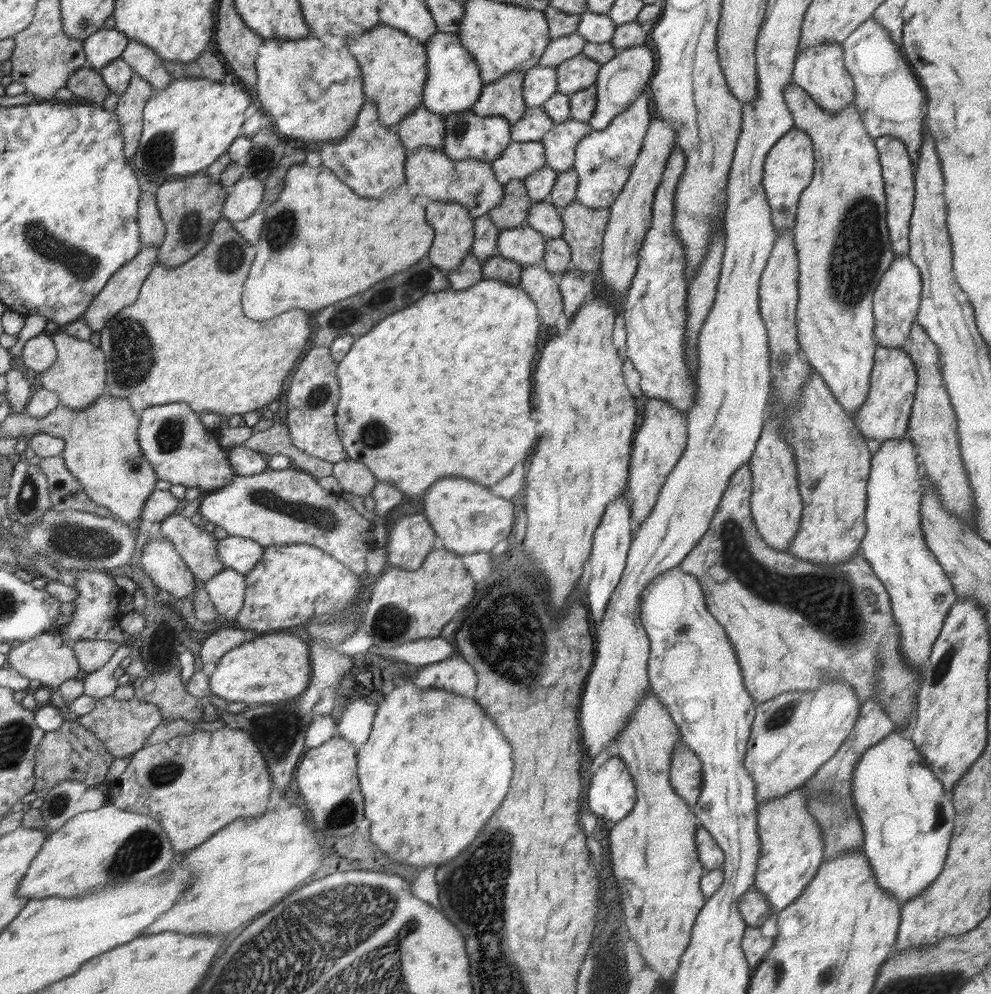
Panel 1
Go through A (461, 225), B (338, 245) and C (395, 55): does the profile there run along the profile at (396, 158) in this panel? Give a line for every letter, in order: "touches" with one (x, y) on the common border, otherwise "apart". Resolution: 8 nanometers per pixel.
A: apart
B: touches (349, 184)
C: touches (376, 113)

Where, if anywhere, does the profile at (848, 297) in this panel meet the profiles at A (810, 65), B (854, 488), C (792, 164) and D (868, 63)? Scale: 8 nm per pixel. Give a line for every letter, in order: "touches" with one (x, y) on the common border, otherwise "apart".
A: touches (815, 102)
B: touches (830, 390)
C: touches (812, 174)
D: touches (859, 115)

